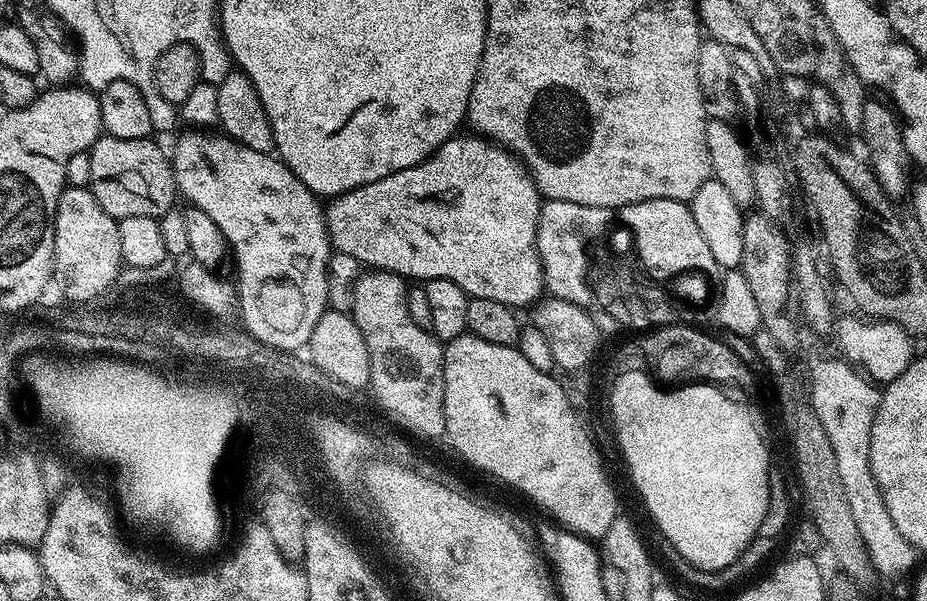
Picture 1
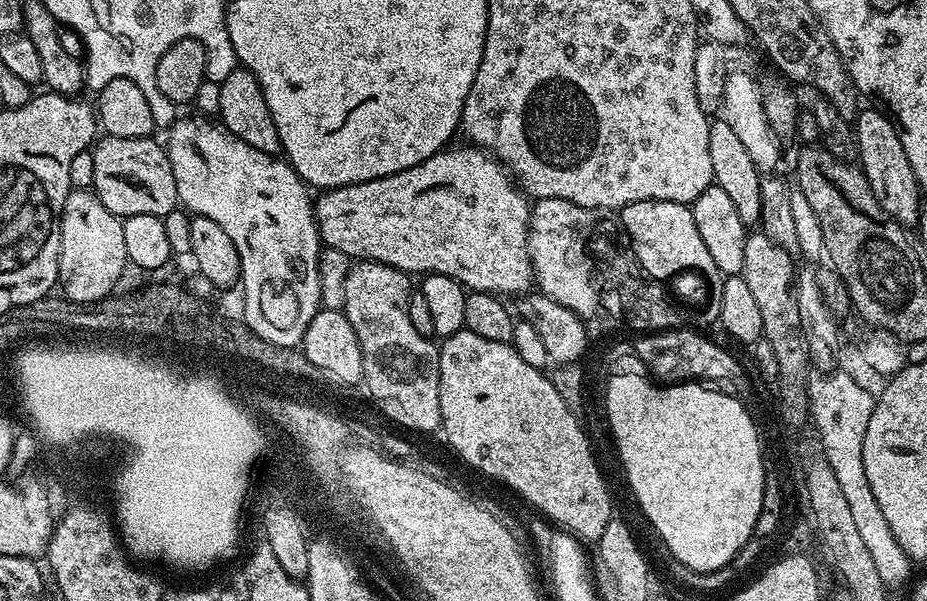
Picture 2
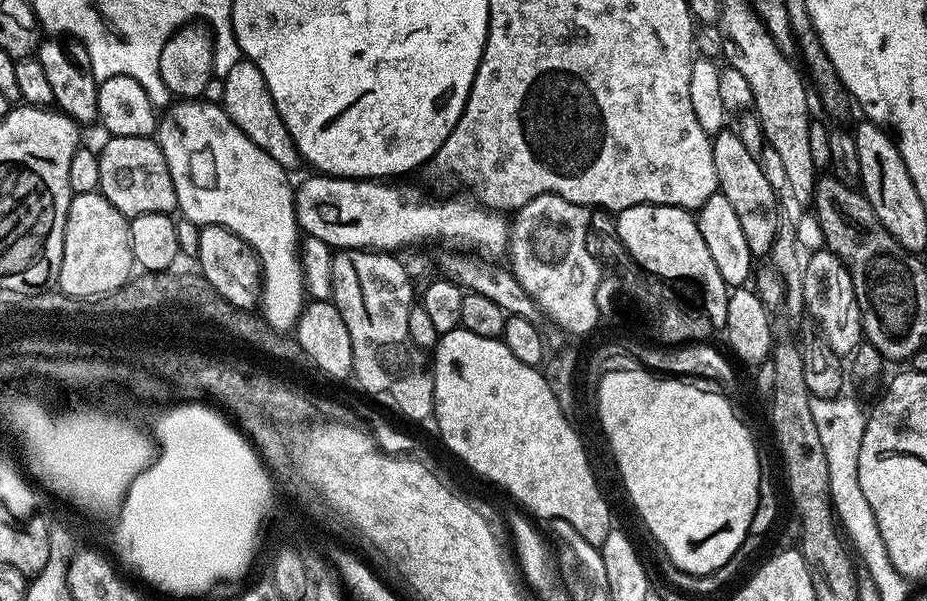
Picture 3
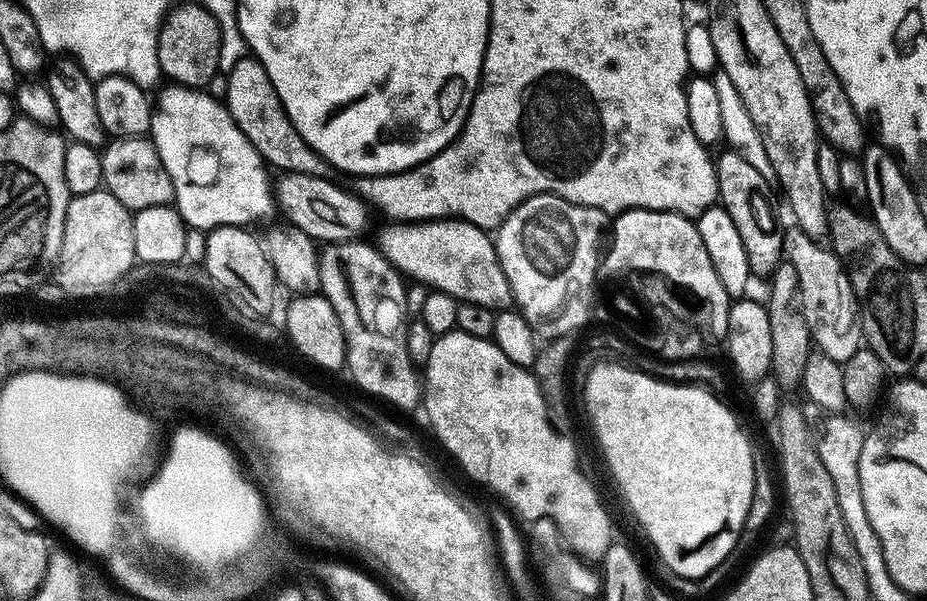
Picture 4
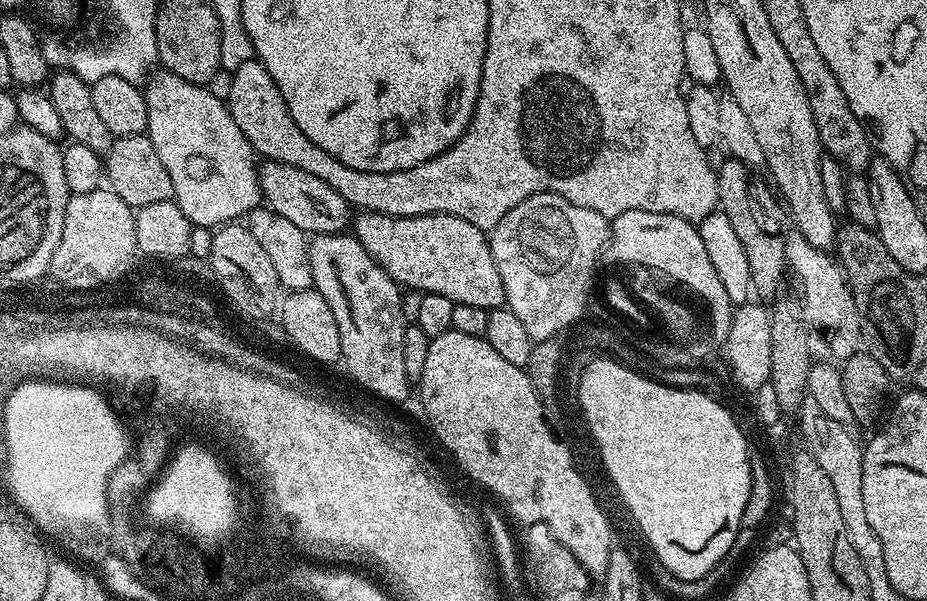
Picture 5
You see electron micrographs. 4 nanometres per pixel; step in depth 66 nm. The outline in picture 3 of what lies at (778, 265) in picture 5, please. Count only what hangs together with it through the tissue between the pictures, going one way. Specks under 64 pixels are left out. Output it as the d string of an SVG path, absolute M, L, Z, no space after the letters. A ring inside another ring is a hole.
M725 130L711 137L714 154L714 174L718 174L716 183L718 191L730 202L734 214L738 214L738 223L742 225L742 235L746 238L746 246L750 246L753 257L760 258L771 253L775 234L780 221L776 210L778 193L770 186L769 179L763 173L759 159L750 154L739 131Z

